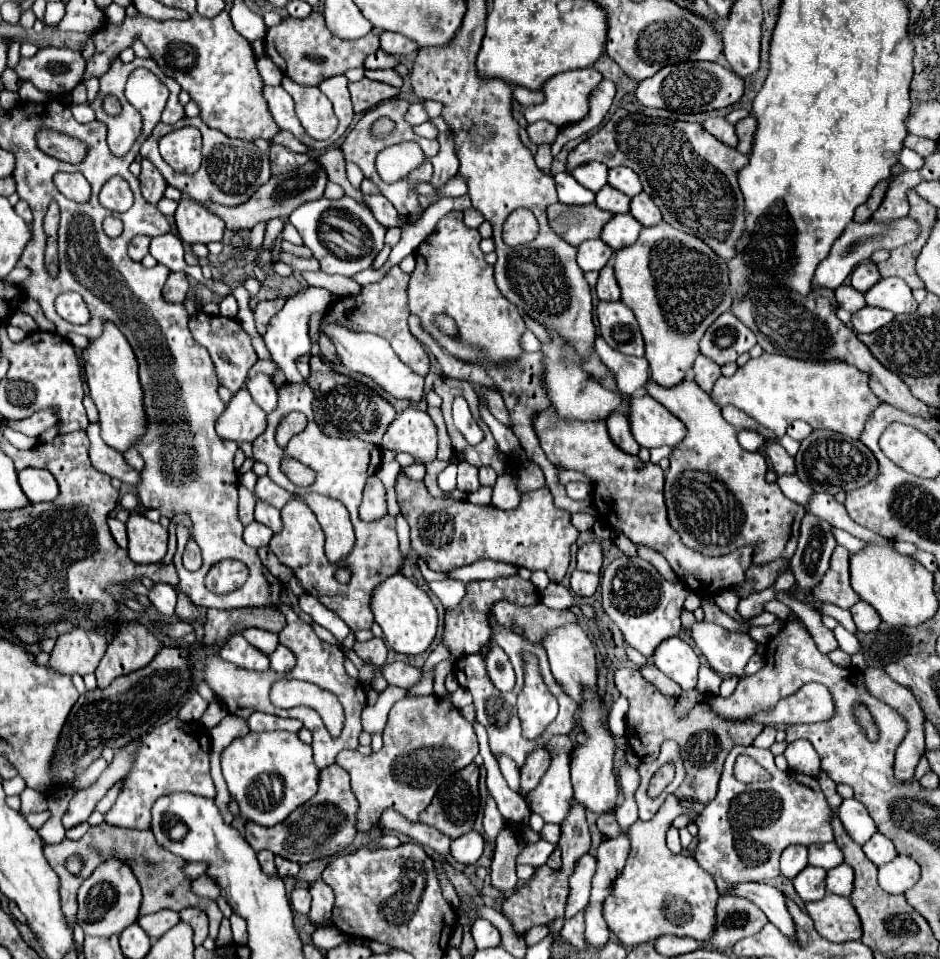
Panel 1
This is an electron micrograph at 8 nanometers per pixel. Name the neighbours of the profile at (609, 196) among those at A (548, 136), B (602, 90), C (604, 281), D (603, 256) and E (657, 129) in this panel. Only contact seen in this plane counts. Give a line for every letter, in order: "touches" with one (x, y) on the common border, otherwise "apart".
A: apart
B: apart
C: apart
D: apart
E: apart

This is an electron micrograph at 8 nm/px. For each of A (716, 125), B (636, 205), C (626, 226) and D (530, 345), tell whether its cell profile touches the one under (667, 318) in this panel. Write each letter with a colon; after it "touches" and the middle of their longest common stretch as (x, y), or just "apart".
A: apart
B: touches (652, 225)
C: touches (632, 243)
D: apart

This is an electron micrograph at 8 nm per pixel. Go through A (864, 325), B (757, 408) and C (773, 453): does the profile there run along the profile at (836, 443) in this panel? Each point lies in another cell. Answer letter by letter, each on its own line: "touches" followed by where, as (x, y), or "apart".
A: apart
B: touches (838, 432)
C: touches (794, 464)

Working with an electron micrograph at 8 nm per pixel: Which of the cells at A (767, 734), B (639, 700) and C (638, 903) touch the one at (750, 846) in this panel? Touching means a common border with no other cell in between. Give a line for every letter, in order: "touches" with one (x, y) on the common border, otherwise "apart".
A: touches (760, 748)
B: touches (722, 771)
C: touches (707, 873)

